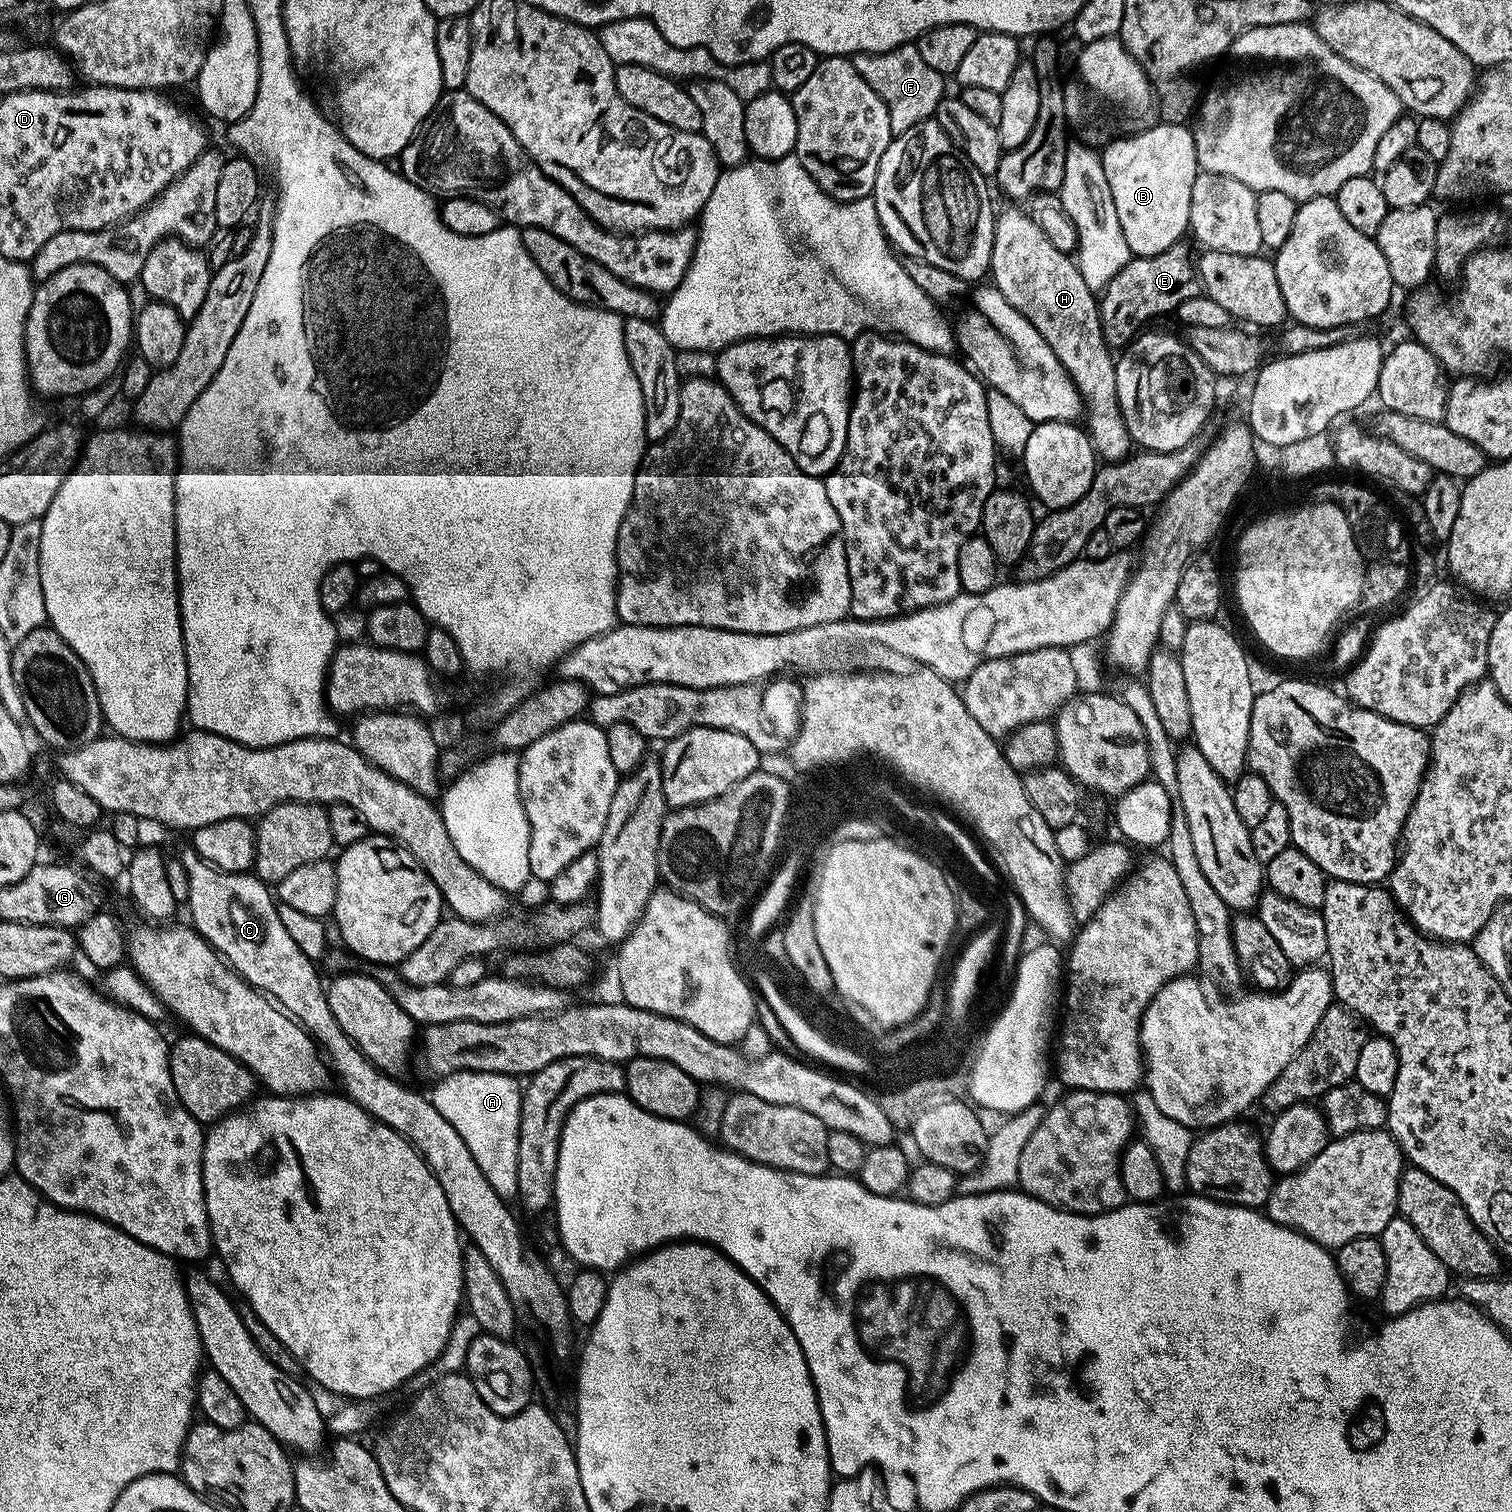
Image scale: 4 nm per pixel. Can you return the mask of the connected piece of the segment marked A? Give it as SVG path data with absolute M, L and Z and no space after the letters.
M451 1072L441 1077L430 1099L442 1118L461 1134L463 1142L474 1154L478 1168L495 1192L505 1200L517 1197L518 1130L521 1098L519 1079L501 1072Z

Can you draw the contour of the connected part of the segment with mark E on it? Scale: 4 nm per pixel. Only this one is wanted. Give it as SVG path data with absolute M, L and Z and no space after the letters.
M1181 242L1170 246L1170 250L1162 250L1162 254L1154 254L1153 256L1138 256L1128 261L1126 266L1122 266L1122 270L1118 270L1118 274L1114 274L1114 278L1106 285L1103 290L1102 295L1099 297L1098 303L1100 306L1100 321L1102 322L1102 330L1104 331L1104 341L1108 343L1108 347L1113 350L1120 350L1125 347L1143 329L1145 326L1143 324L1148 324L1151 320L1156 320L1159 316L1164 316L1169 312L1169 314L1175 313L1176 308L1181 306L1182 302L1186 302L1187 299L1192 299L1195 296L1201 295L1202 289L1200 286L1200 277L1196 275L1196 265L1194 263L1194 252L1186 246L1187 243Z

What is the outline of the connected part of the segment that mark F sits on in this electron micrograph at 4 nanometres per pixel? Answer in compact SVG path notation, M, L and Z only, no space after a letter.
M915 43L903 44L885 52L858 52L851 57L851 62L858 74L870 82L870 90L886 102L893 137L901 136L910 130L910 126L918 126L918 122L933 119L938 102L946 95L945 77L928 63L922 62L922 54L918 54Z

